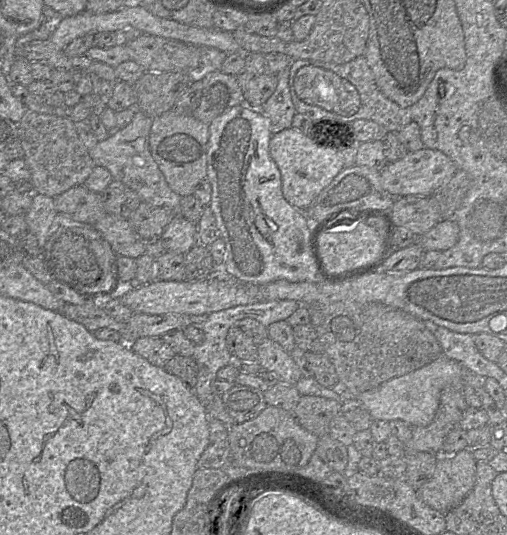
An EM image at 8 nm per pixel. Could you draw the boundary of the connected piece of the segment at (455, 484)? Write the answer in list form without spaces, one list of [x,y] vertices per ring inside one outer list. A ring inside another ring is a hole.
[[[469,448],[452,455],[435,455],[437,463],[434,473],[417,492],[425,504],[446,514],[472,490],[477,461]]]

